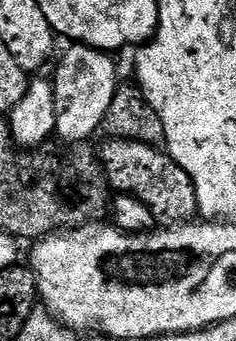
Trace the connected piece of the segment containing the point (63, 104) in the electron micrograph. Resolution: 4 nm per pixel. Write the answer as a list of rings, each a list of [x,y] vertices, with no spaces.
[[[82,44],[68,45],[59,67],[55,70],[53,85],[55,87],[55,107],[57,120],[55,134],[71,144],[83,144],[99,130],[103,121],[108,121],[116,86],[121,78],[115,75],[115,62],[110,53],[94,50],[92,46]]]

